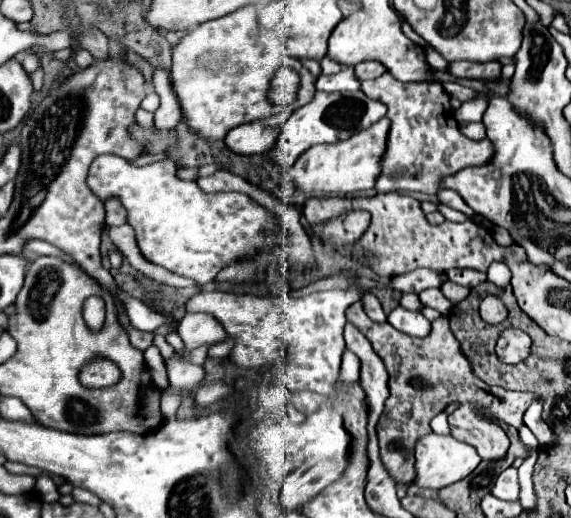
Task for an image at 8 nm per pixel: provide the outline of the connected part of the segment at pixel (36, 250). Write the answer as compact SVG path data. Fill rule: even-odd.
M26 239L24 255L30 257L30 259L36 259L40 255L56 255L56 257L62 257L64 261L68 261L68 263L74 263L74 259L70 259L68 255L64 255L62 251L58 251L54 245L50 245L46 241L40 241L40 239Z

